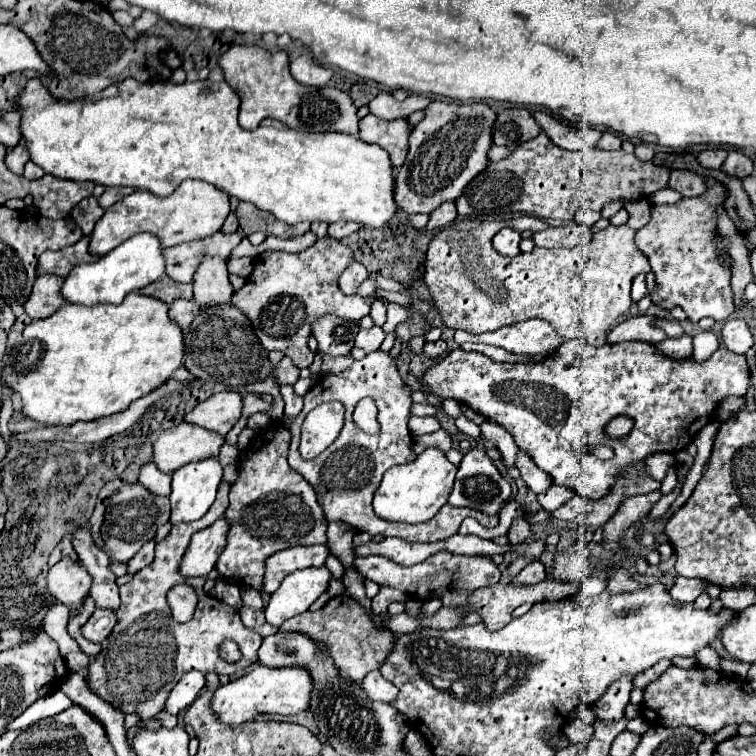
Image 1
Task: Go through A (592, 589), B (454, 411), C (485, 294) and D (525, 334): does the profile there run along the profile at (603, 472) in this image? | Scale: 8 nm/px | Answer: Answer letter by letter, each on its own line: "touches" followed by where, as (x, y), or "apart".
A: apart
B: touches (453, 399)
C: touches (586, 342)
D: touches (554, 351)

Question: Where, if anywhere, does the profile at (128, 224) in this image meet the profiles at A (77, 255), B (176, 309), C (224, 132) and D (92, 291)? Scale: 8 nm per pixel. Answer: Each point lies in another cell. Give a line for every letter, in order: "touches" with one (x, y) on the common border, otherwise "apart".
A: touches (88, 248)
B: apart
C: touches (184, 181)
D: touches (131, 237)

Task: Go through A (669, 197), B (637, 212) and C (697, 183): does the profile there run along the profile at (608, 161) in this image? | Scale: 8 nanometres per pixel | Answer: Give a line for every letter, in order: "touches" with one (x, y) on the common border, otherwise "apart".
A: touches (656, 191)
B: touches (636, 199)
C: touches (669, 178)

